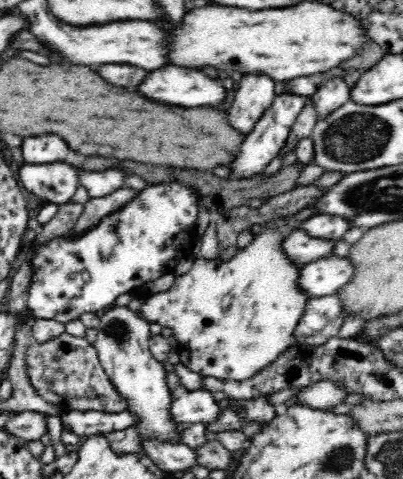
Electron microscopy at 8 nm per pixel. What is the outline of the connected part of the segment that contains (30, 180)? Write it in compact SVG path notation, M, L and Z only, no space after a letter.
M72 160L50 164L23 163L19 169L19 180L31 194L56 205L69 202L80 185Z

